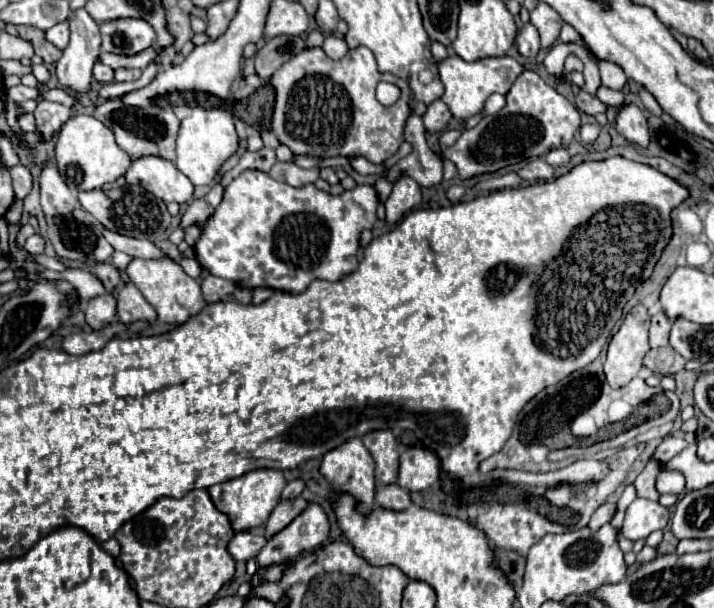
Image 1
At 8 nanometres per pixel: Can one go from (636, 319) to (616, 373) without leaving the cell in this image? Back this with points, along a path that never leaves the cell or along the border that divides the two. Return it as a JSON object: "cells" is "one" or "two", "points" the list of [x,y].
{"cells":"one","points":[[626,346]]}

